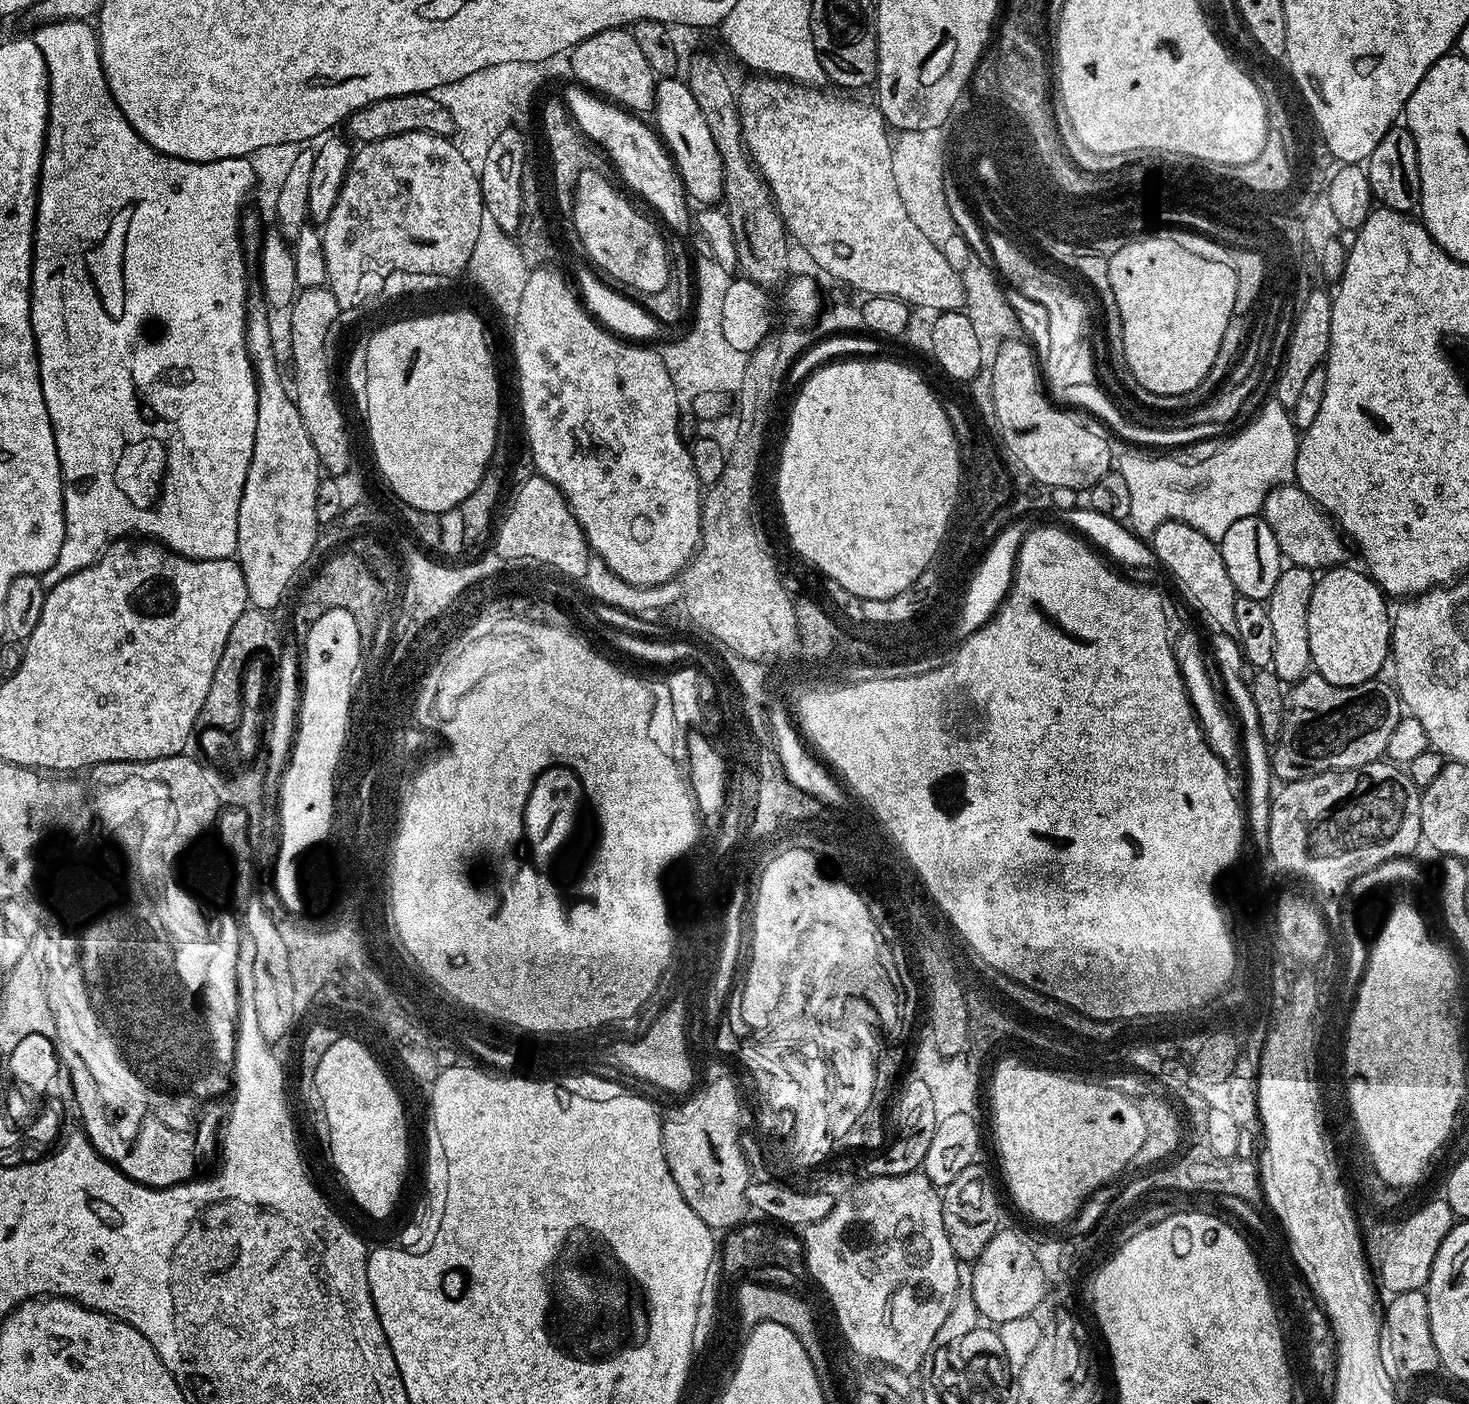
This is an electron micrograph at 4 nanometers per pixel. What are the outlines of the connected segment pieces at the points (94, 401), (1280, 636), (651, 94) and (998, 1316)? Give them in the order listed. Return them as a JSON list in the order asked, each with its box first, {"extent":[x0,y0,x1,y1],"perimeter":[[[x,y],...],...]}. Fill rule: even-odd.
[{"extent":[32,20,258,586],"perimeter":[[[82,20],[41,24],[44,25],[34,33],[34,39],[38,50],[42,50],[42,58],[46,58],[48,71],[48,133],[44,135],[44,157],[36,202],[36,232],[32,236],[32,333],[40,363],[42,394],[46,398],[46,410],[50,414],[60,473],[64,479],[64,541],[54,566],[43,573],[42,579],[45,585],[51,586],[62,582],[64,576],[89,568],[100,559],[105,549],[125,539],[129,535],[127,532],[137,532],[140,535],[137,537],[147,538],[169,552],[176,552],[191,560],[235,557],[238,506],[242,502],[242,490],[254,450],[252,412],[258,414],[256,375],[246,350],[246,302],[250,281],[248,268],[244,265],[246,257],[240,234],[244,199],[253,195],[257,185],[255,172],[247,156],[199,164],[154,150],[138,135],[134,126],[130,126],[118,102],[110,94],[100,61],[97,29]],[[216,316],[220,324],[220,342],[216,342]]]},{"extent":[1266,566,1317,686],"perimeter":[[[1300,566],[1281,567],[1278,582],[1274,582],[1274,590],[1268,595],[1266,601],[1270,627],[1274,630],[1274,658],[1271,669],[1288,686],[1307,676],[1312,668],[1308,619],[1310,618],[1310,594],[1314,594],[1317,577],[1312,576],[1308,568],[1296,567]]]},{"extent":[571,27,658,114],"perimeter":[[[627,27],[602,30],[571,49],[575,83],[609,99],[633,114],[651,113],[656,106],[658,77]]]},{"extent":[972,1232,1046,1325],"perimeter":[[[996,1232],[994,1238],[990,1238],[986,1250],[982,1250],[982,1254],[972,1264],[972,1270],[973,1298],[977,1310],[985,1321],[993,1325],[1010,1322],[1010,1318],[1032,1315],[1033,1310],[1045,1298],[1046,1279],[1042,1267],[1031,1253],[1029,1241],[1023,1240],[1016,1232]]]}]

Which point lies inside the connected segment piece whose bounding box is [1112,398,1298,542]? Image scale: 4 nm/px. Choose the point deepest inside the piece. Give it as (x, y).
(1234, 482)

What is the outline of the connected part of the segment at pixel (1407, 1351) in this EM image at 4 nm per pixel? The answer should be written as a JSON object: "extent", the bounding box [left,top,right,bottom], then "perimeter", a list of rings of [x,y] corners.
{"extent":[1380,1290,1441,1382],"perimeter":[[[1410,1290],[1398,1292],[1391,1297],[1388,1309],[1383,1309],[1380,1322],[1380,1353],[1382,1354],[1382,1366],[1386,1366],[1386,1374],[1394,1382],[1415,1381],[1415,1376],[1424,1376],[1435,1368],[1441,1367],[1440,1355],[1434,1346],[1434,1334],[1430,1330],[1430,1310],[1428,1309],[1428,1293],[1424,1290]]]}

